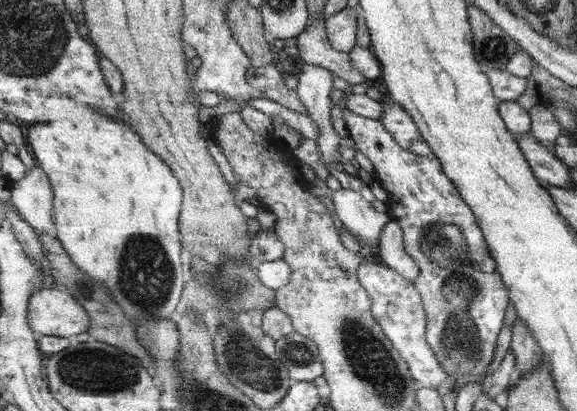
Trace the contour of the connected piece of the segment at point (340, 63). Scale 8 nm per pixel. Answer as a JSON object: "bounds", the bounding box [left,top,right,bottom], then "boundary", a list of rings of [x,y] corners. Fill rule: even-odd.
{"bounds":[297,17,369,85],"boundary":[[[327,17],[315,19],[297,38],[299,57],[306,64],[319,65],[349,85],[369,83],[350,59],[350,53],[334,49],[327,37]]]}

